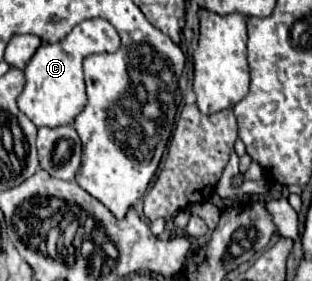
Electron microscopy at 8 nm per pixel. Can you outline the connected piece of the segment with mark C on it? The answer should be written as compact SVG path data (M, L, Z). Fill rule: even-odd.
M101 18L83 20L63 40L55 44L41 44L25 68L27 84L17 98L19 110L37 126L71 124L87 102L83 82L83 60L95 52L115 52L119 48L117 30Z

